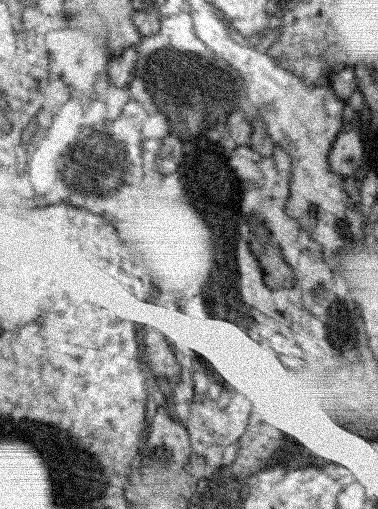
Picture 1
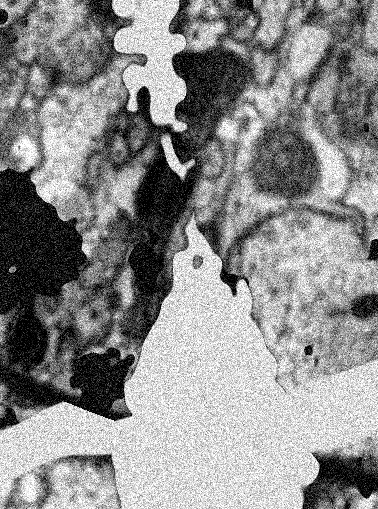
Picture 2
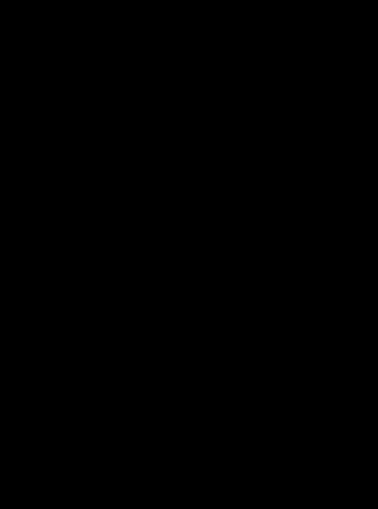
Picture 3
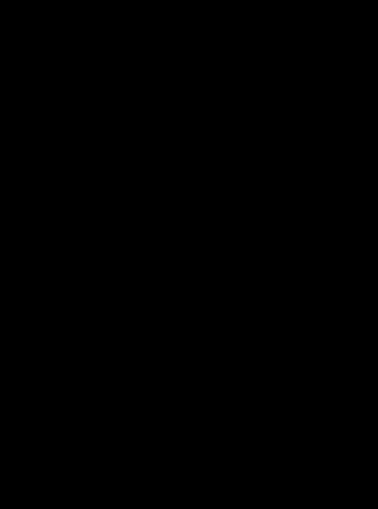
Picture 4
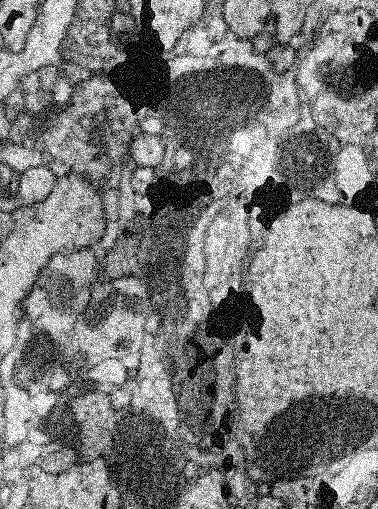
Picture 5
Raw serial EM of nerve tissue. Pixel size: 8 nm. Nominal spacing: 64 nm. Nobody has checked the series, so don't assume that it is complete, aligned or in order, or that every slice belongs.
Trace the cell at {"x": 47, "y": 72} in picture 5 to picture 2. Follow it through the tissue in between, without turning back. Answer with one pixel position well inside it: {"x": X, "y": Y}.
{"x": 75, "y": 122}

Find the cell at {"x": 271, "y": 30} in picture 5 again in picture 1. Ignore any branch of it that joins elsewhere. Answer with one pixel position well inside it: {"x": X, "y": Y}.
{"x": 148, "y": 24}

